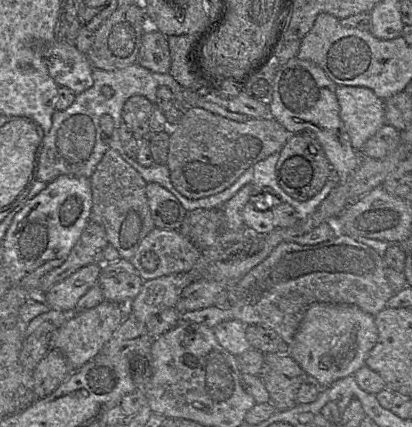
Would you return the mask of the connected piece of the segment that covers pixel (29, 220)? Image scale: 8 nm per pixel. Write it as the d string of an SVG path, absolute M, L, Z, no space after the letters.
M62 175L29 200L14 216L3 238L1 265L12 286L41 291L39 280L67 259L71 249L90 222L92 192L89 178Z

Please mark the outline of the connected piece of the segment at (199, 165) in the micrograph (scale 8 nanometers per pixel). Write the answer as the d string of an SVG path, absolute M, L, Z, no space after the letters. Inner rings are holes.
M188 108L180 122L169 128L169 148L168 148L168 158L167 158L167 167L169 169L170 180L174 188L188 199L201 199L209 197L211 195L218 194L225 189L229 188L248 168L253 167L257 162L266 159L270 155L280 152L283 146L286 144L288 139L292 134L287 131L281 124L279 124L272 117L263 117L263 118L250 118L247 122L236 122L229 120L227 118L215 115L209 111L206 111L202 108Z

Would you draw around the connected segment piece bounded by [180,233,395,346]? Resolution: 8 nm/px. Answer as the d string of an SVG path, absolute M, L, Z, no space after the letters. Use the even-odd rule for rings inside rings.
M338 233L332 239L316 244L316 245L300 245L294 241L282 242L276 247L274 247L274 249L267 256L267 258L265 258L262 262L260 262L258 265L252 268L246 275L244 275L243 277L241 277L239 280L235 282L237 302L232 308L224 310L213 305L213 306L202 308L196 311L188 311L188 312L184 312L180 314L180 321L194 322L197 324L203 324L210 328L213 328L214 326L216 326L217 324L221 322L237 320L246 324L247 326L258 325L264 328L270 328L274 330L276 333L278 333L282 337L282 339L290 346L290 344L293 341L294 335L305 315L305 312L314 303L323 302L323 303L332 303L332 304L356 305L363 311L373 316L375 316L382 309L384 309L386 307L387 301L395 294L394 290L390 286L388 279L386 277L386 274L385 274L386 268L387 268L387 265L384 262L384 258L380 256L378 252L376 252L371 247L360 243L355 237L346 235L344 233Z

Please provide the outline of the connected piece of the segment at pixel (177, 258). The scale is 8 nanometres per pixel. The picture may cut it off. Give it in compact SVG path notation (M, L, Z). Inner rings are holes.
M155 227L129 260L143 281L190 271L200 250L178 230Z

